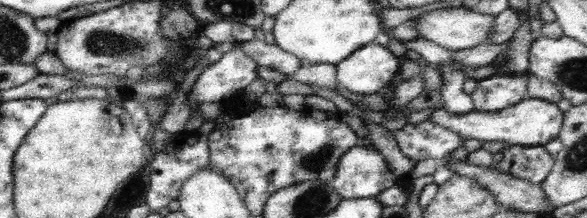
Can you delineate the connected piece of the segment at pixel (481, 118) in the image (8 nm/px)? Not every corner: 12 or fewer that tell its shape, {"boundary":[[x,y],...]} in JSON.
{"boundary":[[527,96],[494,112],[430,123],[462,136],[508,145],[545,146],[559,135],[557,103]]}

